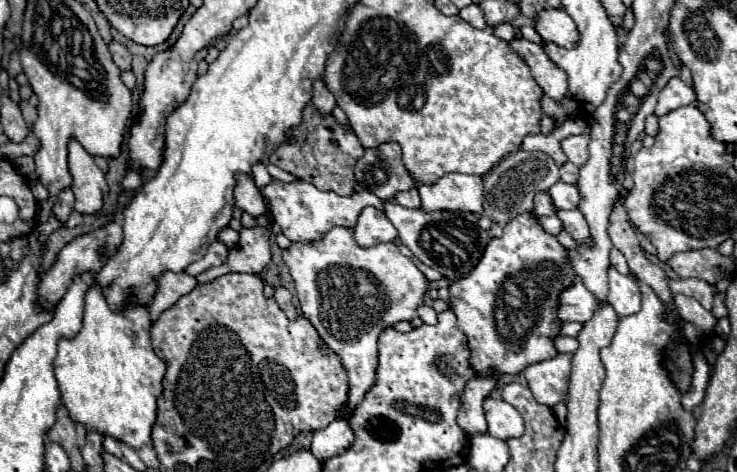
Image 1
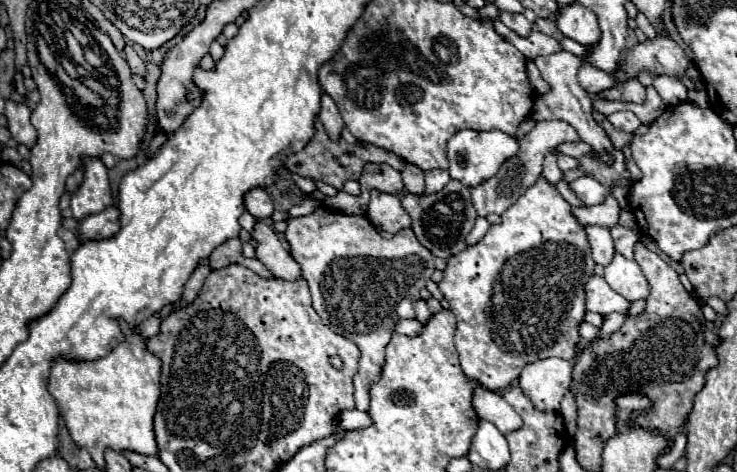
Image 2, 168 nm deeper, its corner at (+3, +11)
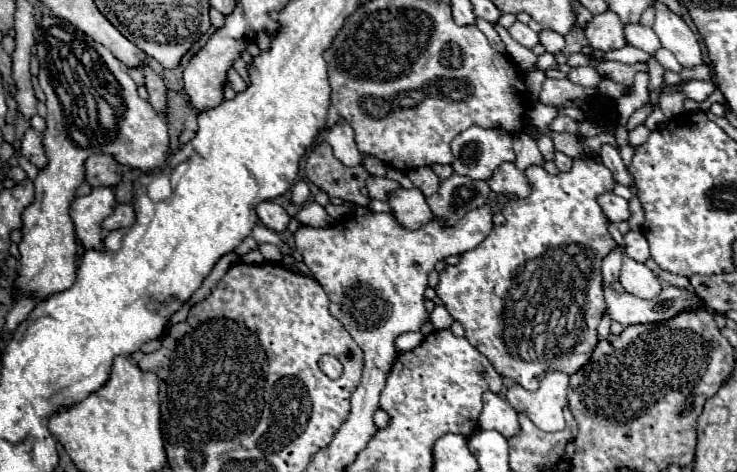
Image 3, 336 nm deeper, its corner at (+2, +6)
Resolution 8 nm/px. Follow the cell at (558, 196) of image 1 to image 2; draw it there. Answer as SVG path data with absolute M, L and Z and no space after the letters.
M579 176L575 180L569 182L569 188L575 192L575 196L585 204L585 206L593 206L605 200L607 188L603 184L599 184L595 178L591 176Z

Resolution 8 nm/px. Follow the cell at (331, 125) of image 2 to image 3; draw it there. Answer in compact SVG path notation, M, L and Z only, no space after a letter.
M346 121L336 123L336 125L326 133L326 139L324 139L324 141L334 149L334 155L336 155L346 167L362 165L364 155L358 151L356 141L354 141L354 131L352 131L352 127L350 127Z

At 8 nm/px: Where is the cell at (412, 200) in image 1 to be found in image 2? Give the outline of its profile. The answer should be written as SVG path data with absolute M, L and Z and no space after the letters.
M407 164L401 174L403 174L403 184L409 192L415 192L415 194L423 192L423 172L417 166Z

